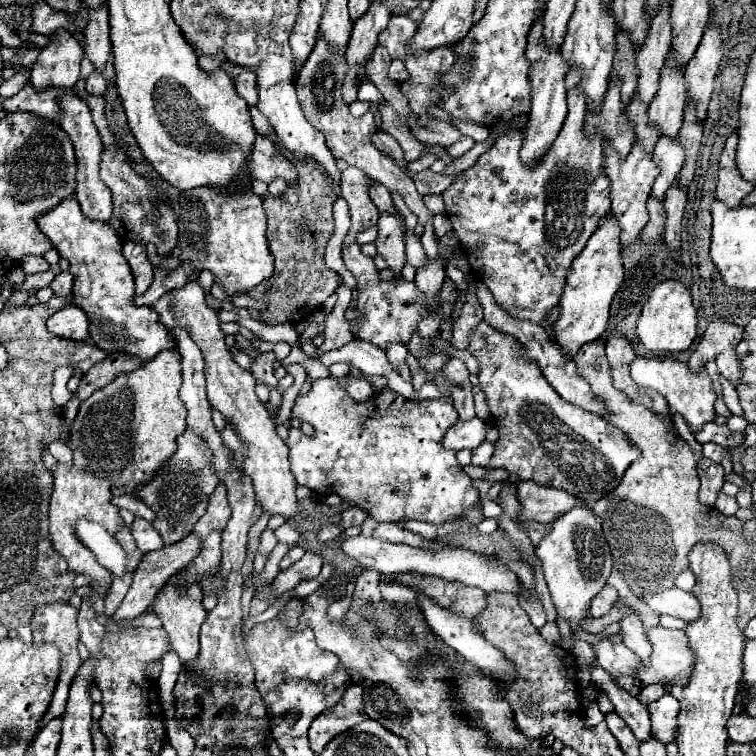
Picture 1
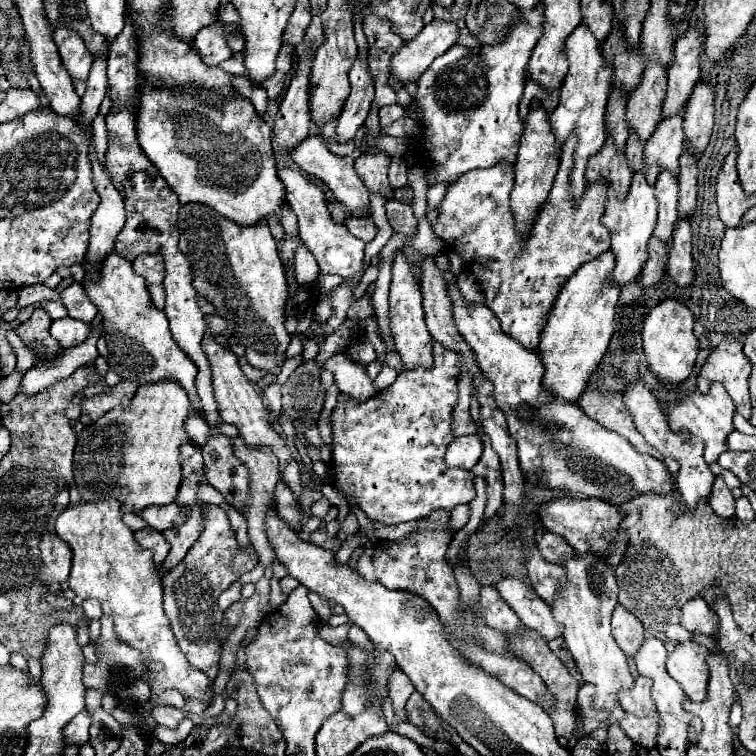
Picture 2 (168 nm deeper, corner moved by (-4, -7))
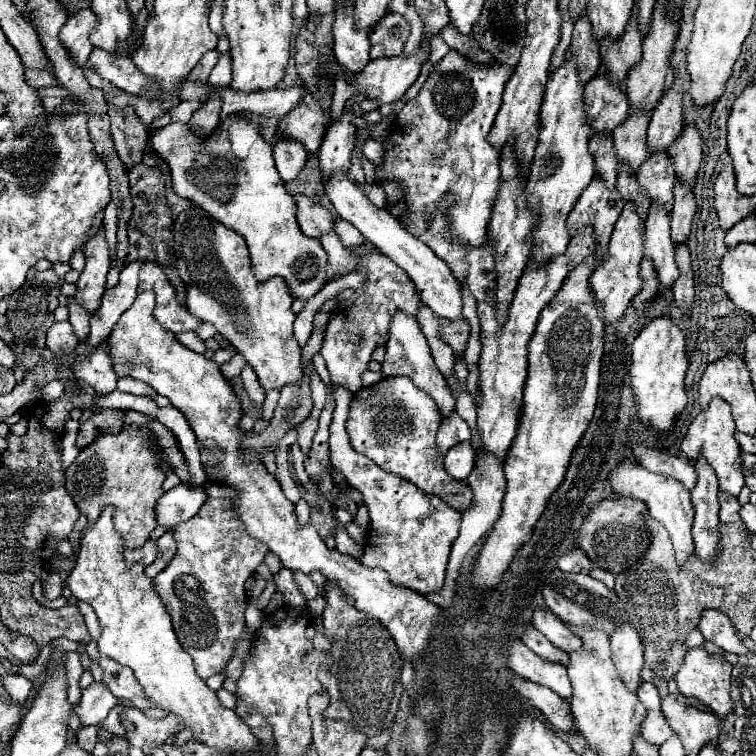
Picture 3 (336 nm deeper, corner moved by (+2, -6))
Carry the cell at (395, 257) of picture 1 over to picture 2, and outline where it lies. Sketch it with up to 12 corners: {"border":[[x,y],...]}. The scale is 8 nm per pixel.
{"border":[[392,259],[390,329],[406,369],[432,365],[412,263]]}

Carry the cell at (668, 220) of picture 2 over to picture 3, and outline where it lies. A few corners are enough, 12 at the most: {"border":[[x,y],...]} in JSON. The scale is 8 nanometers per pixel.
{"border":[[652,204],[644,258],[666,290],[678,278],[670,214]]}

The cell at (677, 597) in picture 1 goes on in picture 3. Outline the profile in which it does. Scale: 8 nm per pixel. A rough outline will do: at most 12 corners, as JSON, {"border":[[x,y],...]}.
{"border":[[706,610],[700,632],[726,652],[750,656],[726,614]]}

